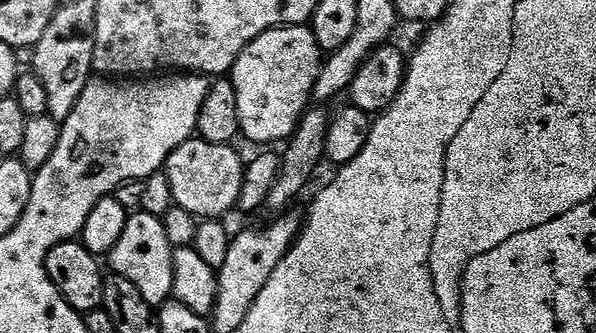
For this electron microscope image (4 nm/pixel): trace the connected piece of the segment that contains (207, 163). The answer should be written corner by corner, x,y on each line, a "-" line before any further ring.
201,138
185,140
164,165
174,204
203,221
217,221
225,212
234,212
238,207
244,169
244,160
238,157
236,149
229,144
213,144

